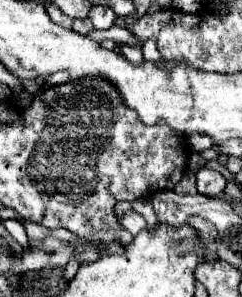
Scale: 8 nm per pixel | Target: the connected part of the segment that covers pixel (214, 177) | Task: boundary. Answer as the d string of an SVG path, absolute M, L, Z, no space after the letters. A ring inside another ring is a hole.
M199 169L197 171L197 191L209 197L215 197L223 193L225 189L225 177L215 169Z

